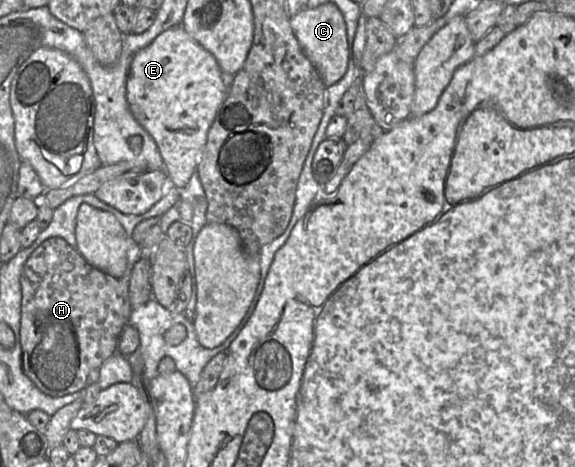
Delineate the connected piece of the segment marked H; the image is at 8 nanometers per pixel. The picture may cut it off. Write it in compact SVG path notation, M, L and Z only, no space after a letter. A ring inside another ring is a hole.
M51 237L24 263L20 285L23 372L51 397L82 391L89 372L118 351L119 335L127 324L119 279L91 266L61 237Z

